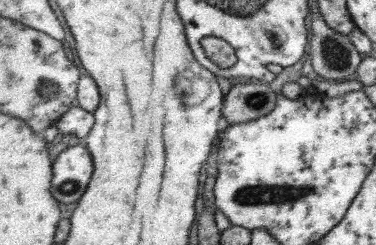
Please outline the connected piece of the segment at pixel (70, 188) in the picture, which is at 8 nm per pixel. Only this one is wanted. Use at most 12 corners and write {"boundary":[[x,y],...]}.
{"boundary":[[85,142],[59,147],[53,195],[80,201],[95,169]]}

